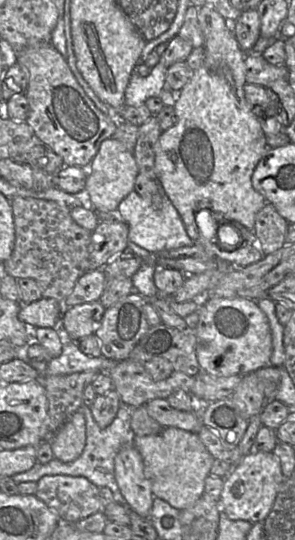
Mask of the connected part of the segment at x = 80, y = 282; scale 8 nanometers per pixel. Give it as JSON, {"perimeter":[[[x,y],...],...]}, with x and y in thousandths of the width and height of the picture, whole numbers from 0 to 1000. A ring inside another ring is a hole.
{"perimeter":[[[346,498],[305,500],[285,506],[254,524],[254,530],[214,565],[247,569],[285,561],[336,557],[359,522],[359,509]]]}

